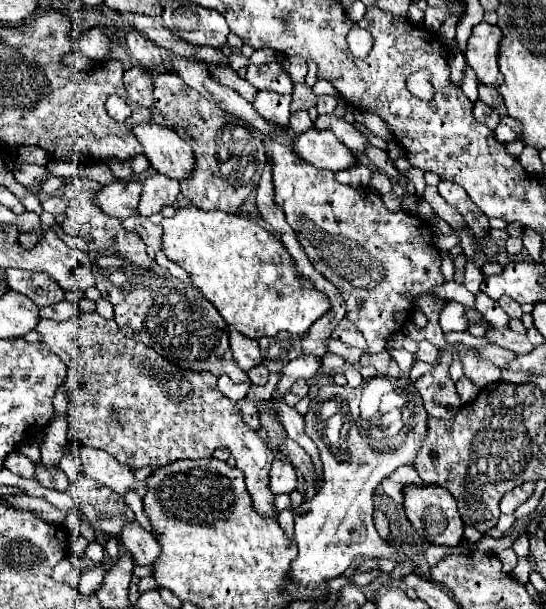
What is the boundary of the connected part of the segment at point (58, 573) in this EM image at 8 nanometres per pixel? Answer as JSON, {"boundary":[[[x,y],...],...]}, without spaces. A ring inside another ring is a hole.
{"boundary":[[[65,556],[65,558],[63,558],[63,562],[59,562],[59,564],[53,568],[53,578],[55,578],[57,582],[63,582],[63,580],[65,580],[65,576],[67,576],[71,570],[73,570],[71,556]]]}

